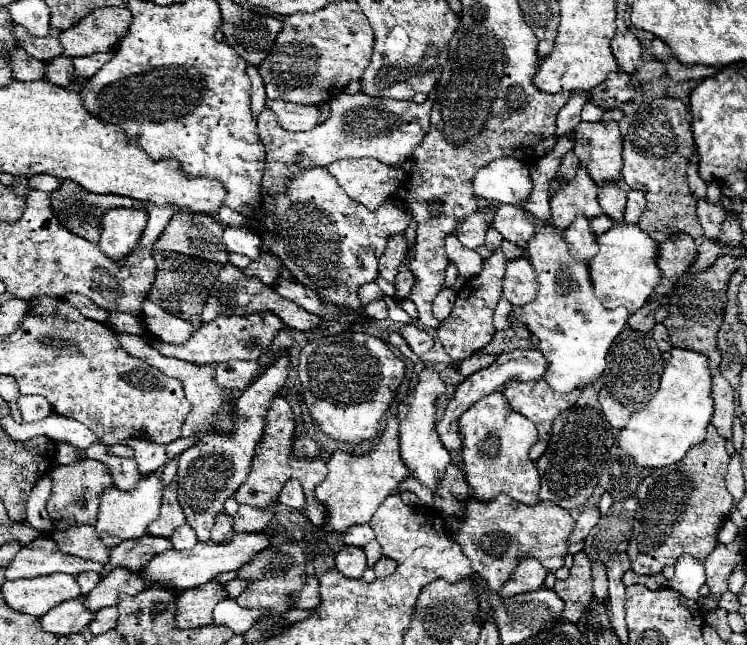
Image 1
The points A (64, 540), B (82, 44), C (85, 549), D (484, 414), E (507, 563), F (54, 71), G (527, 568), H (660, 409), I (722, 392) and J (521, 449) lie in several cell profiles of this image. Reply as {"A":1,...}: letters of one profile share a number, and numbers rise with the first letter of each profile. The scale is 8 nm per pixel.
{"A":1,"B":2,"C":1,"D":3,"E":4,"F":5,"G":6,"H":7,"I":8,"J":3}

